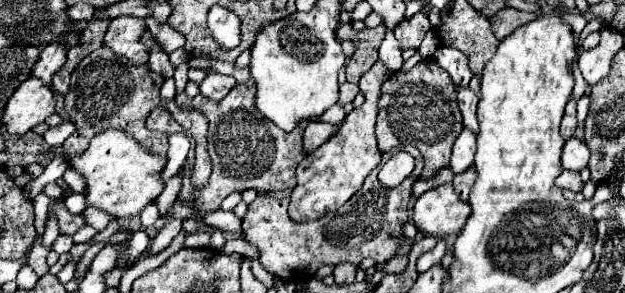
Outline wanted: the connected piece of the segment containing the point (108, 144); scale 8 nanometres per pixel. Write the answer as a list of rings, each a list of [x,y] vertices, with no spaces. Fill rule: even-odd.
[[[105,129],[103,133],[99,133],[99,137],[93,137],[89,149],[79,157],[67,157],[61,147],[47,149],[43,155],[47,155],[49,159],[65,157],[71,167],[87,179],[87,203],[107,211],[111,217],[117,219],[139,215],[163,191],[161,175],[167,165],[167,159],[159,155],[155,157],[147,147],[137,143],[137,139],[117,129]]]

